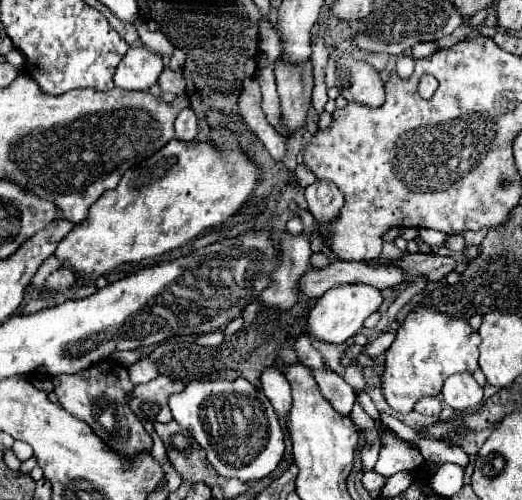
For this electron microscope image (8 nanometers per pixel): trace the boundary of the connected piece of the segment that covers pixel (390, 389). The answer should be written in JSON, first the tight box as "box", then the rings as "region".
{"box":[381,309,479,413],"region":[[[417,309],[407,315],[399,327],[393,345],[385,355],[385,373],[381,381],[383,395],[393,411],[409,413],[423,395],[439,395],[445,379],[455,373],[473,373],[479,369],[479,335],[465,319],[451,319],[431,309]]]}

